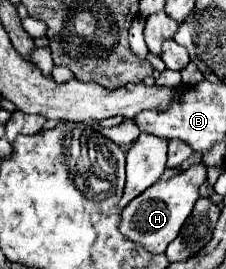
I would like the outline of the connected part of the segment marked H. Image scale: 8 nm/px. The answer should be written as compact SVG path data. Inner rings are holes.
M202 163L190 165L188 169L180 171L168 181L158 181L152 187L148 187L144 193L134 197L124 209L122 209L122 223L120 231L130 241L136 241L144 245L150 253L164 253L168 243L176 239L180 227L188 219L194 203L200 199L200 187L206 183L208 173Z

